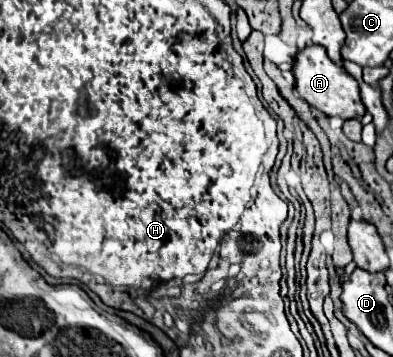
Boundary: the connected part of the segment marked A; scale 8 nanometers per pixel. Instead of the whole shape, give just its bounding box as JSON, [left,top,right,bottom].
[292,44,366,120]

